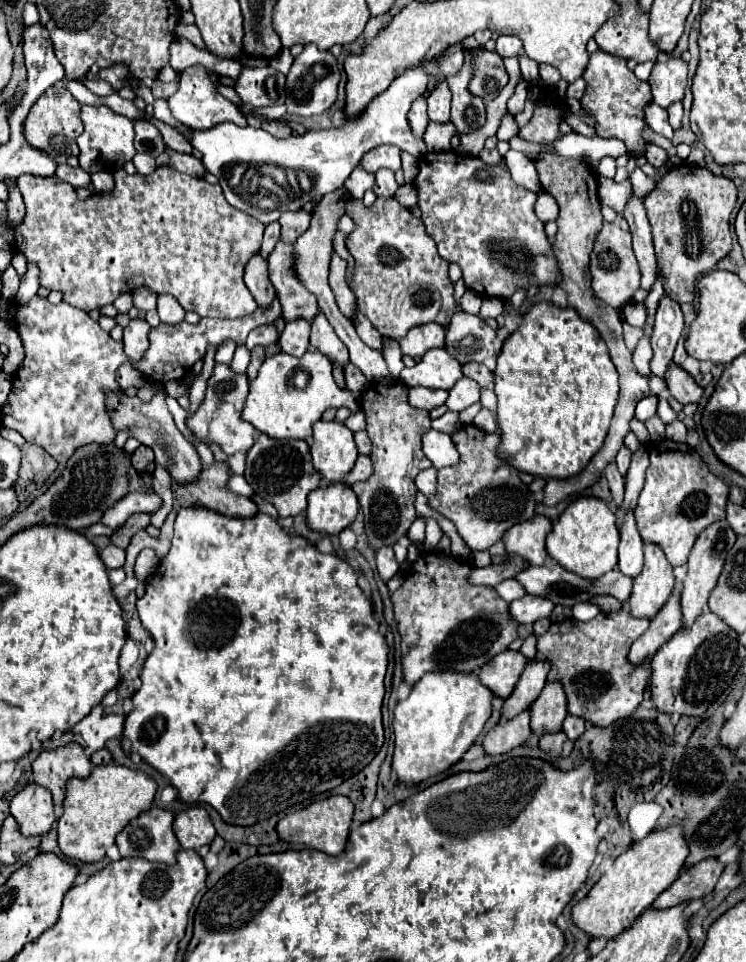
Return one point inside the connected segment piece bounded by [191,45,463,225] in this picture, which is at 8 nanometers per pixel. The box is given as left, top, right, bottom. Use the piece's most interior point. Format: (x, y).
(234, 154)

